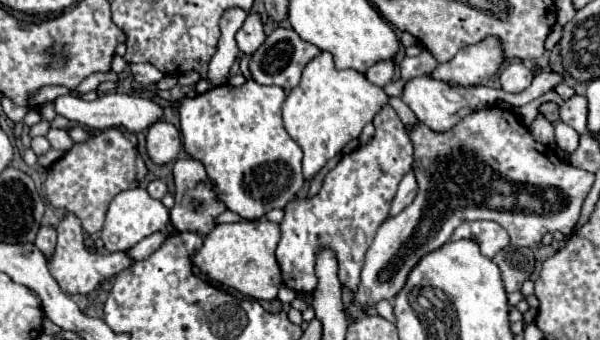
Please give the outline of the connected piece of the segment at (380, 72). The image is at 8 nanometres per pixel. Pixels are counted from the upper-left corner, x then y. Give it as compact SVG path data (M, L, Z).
M385 59L369 67L369 71L365 71L365 77L375 85L385 87L393 79L393 73L395 73L395 59Z

